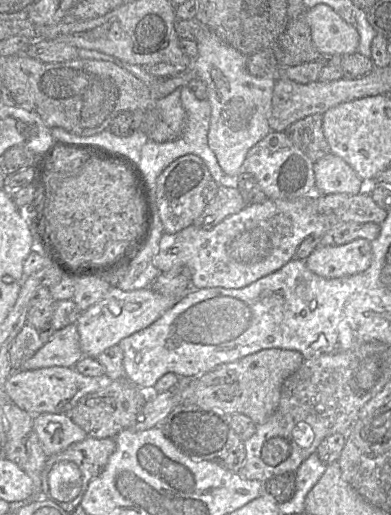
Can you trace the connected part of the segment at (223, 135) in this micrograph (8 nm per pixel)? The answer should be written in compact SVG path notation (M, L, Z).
M204 27L201 28L201 40L197 45L198 55L189 69L193 69L197 78L207 86L207 100L211 106L208 144L226 177L234 180L244 171L250 149L272 131L268 118L276 78L250 75L247 56Z

